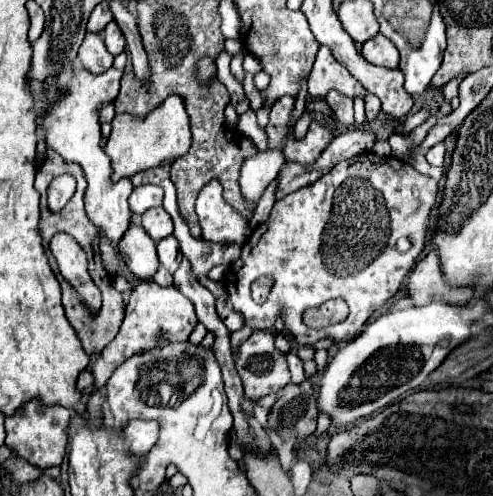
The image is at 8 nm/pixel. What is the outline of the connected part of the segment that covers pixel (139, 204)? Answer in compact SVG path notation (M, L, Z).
M150 183L140 185L132 191L132 195L128 199L130 211L136 215L142 215L146 209L162 205L162 195L164 195L164 191L158 185L150 185Z

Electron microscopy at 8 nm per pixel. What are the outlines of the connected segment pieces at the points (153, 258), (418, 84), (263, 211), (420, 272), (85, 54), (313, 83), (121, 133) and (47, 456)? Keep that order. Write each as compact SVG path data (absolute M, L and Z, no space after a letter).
M130 223L130 229L122 235L118 243L118 251L124 257L130 273L142 281L152 279L158 269L158 255L156 255L156 241L140 227Z
M438 11L432 15L424 41L416 49L410 47L410 43L394 29L382 29L382 19L378 21L380 21L380 33L388 37L400 51L398 69L404 73L406 79L404 89L410 95L424 93L442 63L442 53L446 49L446 25L442 16Z
M279 176L270 183L268 189L264 192L262 199L258 202L257 207L254 210L253 217L250 220L250 225L252 227L255 228L268 219L270 211L276 201L274 193L276 191L278 179Z
M430 251L408 275L408 295L412 297L414 305L426 305L430 301L446 301L446 303L466 303L474 297L474 285L470 287L450 287L446 285L442 265L438 263L438 253Z
M88 33L84 37L84 43L80 45L78 59L82 61L84 69L88 69L90 73L98 75L98 73L104 73L106 69L112 67L114 55L108 53L108 49L106 49L100 33Z
M320 47L314 67L308 75L308 93L310 97L326 97L330 89L338 89L348 97L364 97L366 89L350 75L350 71L340 65L328 47Z
M170 95L166 97L166 101L162 101L154 111L150 111L142 119L136 119L128 113L116 115L112 119L112 133L108 137L104 151L112 159L112 169L114 169L112 179L116 181L120 177L132 177L138 171L156 167L162 161L178 159L188 153L190 145L192 137L190 137L190 117L186 113L186 103L178 95Z
M26 401L18 413L6 417L6 445L28 463L46 469L52 465L60 465L66 455L66 425L72 417L72 409L60 405L42 405L40 401Z

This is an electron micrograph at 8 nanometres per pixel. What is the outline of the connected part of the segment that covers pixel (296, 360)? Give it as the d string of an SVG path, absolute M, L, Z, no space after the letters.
M288 355L288 365L290 365L290 373L292 373L292 383L302 383L304 381L304 361L300 359L300 357L296 357L296 355Z

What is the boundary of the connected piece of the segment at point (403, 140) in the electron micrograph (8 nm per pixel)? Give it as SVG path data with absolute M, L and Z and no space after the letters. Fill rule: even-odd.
M390 135L390 139L388 139L388 143L390 143L390 147L392 147L392 153L394 153L394 157L398 157L398 159L404 159L404 155L408 153L408 147L410 147L410 141L408 141L408 137L400 137L400 135Z

